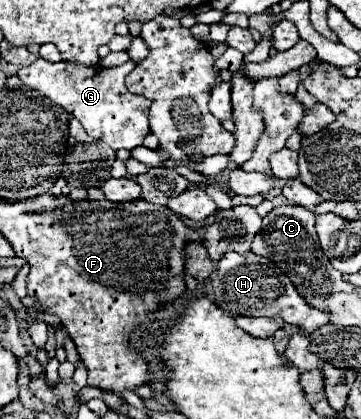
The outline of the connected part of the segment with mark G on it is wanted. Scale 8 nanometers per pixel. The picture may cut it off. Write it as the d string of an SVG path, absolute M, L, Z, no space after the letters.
M36 59L32 65L26 65L18 71L18 77L22 83L34 91L38 91L42 97L50 99L52 103L66 109L72 117L76 117L84 131L110 145L112 149L134 149L142 145L142 139L148 135L148 107L150 101L132 95L126 85L124 77L134 69L134 61L128 61L120 67L104 69L104 67L86 67L76 63L50 63L46 59Z

